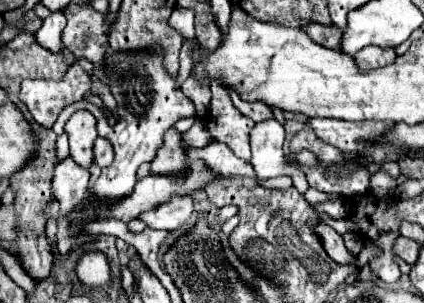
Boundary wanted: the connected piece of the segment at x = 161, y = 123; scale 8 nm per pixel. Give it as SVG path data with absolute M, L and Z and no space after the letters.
M112 51L106 57L106 67L102 73L104 81L108 79L110 91L118 101L118 113L122 117L120 123L110 127L104 116L93 114L97 120L98 137L104 137L114 147L114 161L110 167L102 169L96 185L90 189L88 199L92 203L116 203L126 199L136 185L136 171L142 163L152 161L158 147L162 145L164 133L182 117L194 115L194 105L182 91L174 87L174 79L164 73L160 65L160 55L114 55Z

